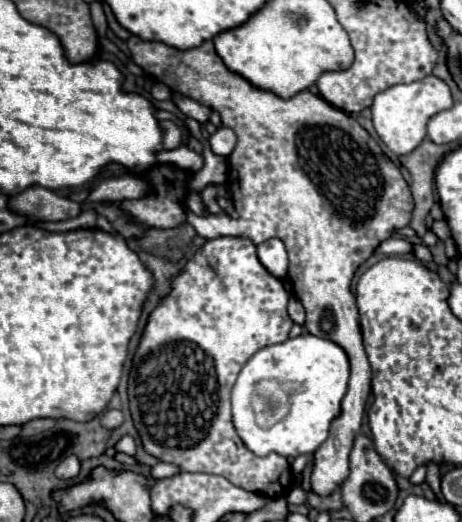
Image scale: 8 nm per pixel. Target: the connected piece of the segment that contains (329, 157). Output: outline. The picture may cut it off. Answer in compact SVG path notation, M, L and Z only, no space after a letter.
M130 36L126 44L128 44L130 52L132 52L134 62L136 62L146 74L154 76L156 80L162 80L172 92L180 92L180 94L186 96L186 98L194 98L194 100L200 102L202 106L208 106L208 108L212 108L212 110L218 110L218 114L222 116L222 126L234 130L236 136L238 136L236 148L234 148L234 152L228 156L228 162L230 162L228 188L230 188L230 194L232 194L234 208L236 208L236 212L238 212L240 216L238 216L236 220L234 220L234 218L228 218L228 216L224 216L224 214L216 214L216 216L208 216L208 218L196 218L196 214L190 212L186 204L182 204L182 206L184 206L184 212L186 212L186 222L198 232L198 236L208 238L208 240L220 238L220 236L234 236L234 238L244 236L244 238L252 240L254 244L260 244L260 240L270 240L270 238L282 240L284 246L286 246L286 250L288 250L288 256L290 256L288 280L290 280L290 284L292 284L292 290L294 290L296 298L298 298L298 300L302 302L302 306L306 308L306 330L308 330L310 334L314 334L314 336L328 338L328 340L336 342L338 346L342 346L342 348L346 350L346 354L348 354L348 358L350 358L350 382L348 382L348 392L346 392L346 396L344 396L344 400L342 400L342 414L332 422L330 438L314 452L312 490L314 490L316 494L320 494L320 496L328 496L336 486L340 486L340 484L346 480L346 476L348 476L348 472L350 472L350 470L348 470L348 456L350 456L354 438L356 438L356 434L358 434L358 430L360 430L360 424L362 424L362 414L364 414L366 398L368 398L368 394L370 394L370 378L372 378L372 374L370 374L370 364L368 364L368 358L366 358L366 352L364 352L364 346L362 346L362 332L360 332L360 324L358 324L356 298L354 298L354 294L352 294L350 284L352 284L352 278L354 278L354 272L358 270L358 266L364 264L364 262L374 254L374 250L378 248L378 244L384 242L386 238L390 238L396 230L400 230L400 228L404 228L404 226L410 224L414 202L412 202L412 194L410 194L408 182L402 178L402 172L398 170L398 166L396 166L382 150L374 150L374 148L370 146L370 134L368 134L350 114L346 114L346 112L342 112L342 110L330 106L326 100L322 100L320 96L312 94L310 90L302 90L302 92L298 92L296 96L284 100L284 98L276 96L274 92L268 92L268 90L264 92L264 90L252 86L246 78L242 78L240 74L230 72L230 70L224 66L222 58L220 58L220 56L216 54L216 50L214 50L212 40L206 40L202 46L190 48L190 50L178 50L178 48L172 48L172 46L164 44L164 42L144 42L144 40L140 40L138 36Z

